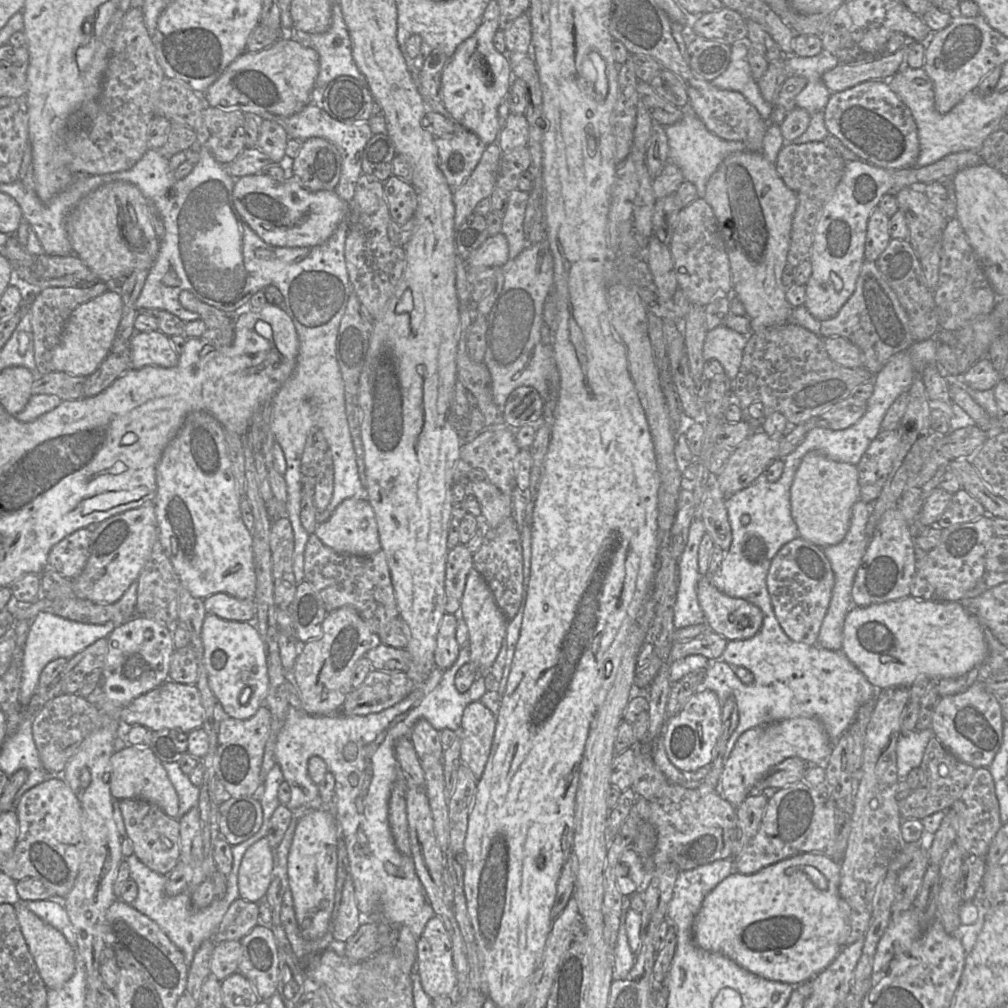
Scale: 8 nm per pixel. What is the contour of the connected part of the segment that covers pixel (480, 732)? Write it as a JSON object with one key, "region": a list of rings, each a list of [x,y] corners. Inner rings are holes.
{"region":[[[481,702],[468,704],[462,716],[462,727],[459,732],[461,738],[461,762],[466,764],[479,781],[487,764],[496,729],[496,716]]]}

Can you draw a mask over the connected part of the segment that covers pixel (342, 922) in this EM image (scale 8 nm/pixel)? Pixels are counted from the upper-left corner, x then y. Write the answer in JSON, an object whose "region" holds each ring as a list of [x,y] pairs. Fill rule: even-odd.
{"region":[[[348,873],[342,890],[339,913],[333,928],[335,942],[345,943],[356,933],[360,924],[362,924],[362,916],[357,907],[353,880]]]}

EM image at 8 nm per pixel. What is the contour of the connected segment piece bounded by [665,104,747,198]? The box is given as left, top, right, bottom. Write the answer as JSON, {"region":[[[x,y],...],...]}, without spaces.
{"region":[[[690,104],[680,109],[683,111],[682,119],[665,127],[669,145],[668,159],[681,169],[684,180],[696,187],[698,198],[704,198],[707,182],[723,160],[732,153],[747,151],[747,148],[742,142],[723,140],[711,133]]]}

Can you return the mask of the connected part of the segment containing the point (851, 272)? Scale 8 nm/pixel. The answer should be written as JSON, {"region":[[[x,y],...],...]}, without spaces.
{"region":[[[973,151],[949,154],[927,166],[903,169],[885,169],[862,160],[846,162],[842,178],[824,205],[814,231],[809,258],[812,273],[805,286],[804,306],[808,312],[820,322],[828,320],[839,312],[853,294],[864,261],[868,220],[883,195],[896,195],[914,183],[943,182],[958,171],[983,162],[979,153]]]}

